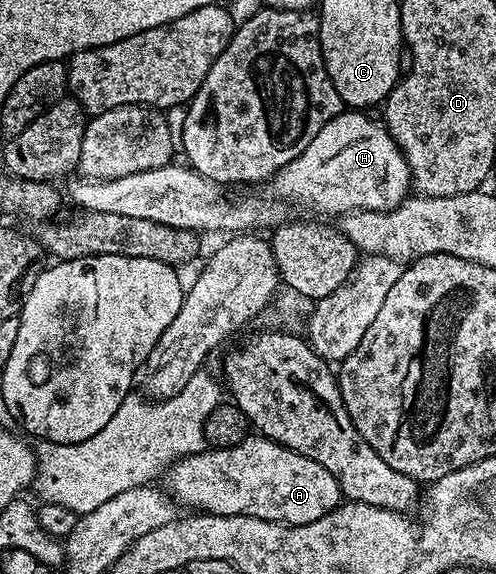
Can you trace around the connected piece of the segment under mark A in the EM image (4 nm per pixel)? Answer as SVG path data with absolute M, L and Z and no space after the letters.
M249 436L235 447L205 448L198 454L174 461L166 467L165 478L166 493L183 507L192 506L188 508L207 514L252 516L269 522L284 522L288 526L312 524L312 520L320 520L325 514L332 513L343 501L342 489L338 487L336 476L332 476L328 468L316 464L316 460L308 456L300 456L284 448L279 442L261 436Z

